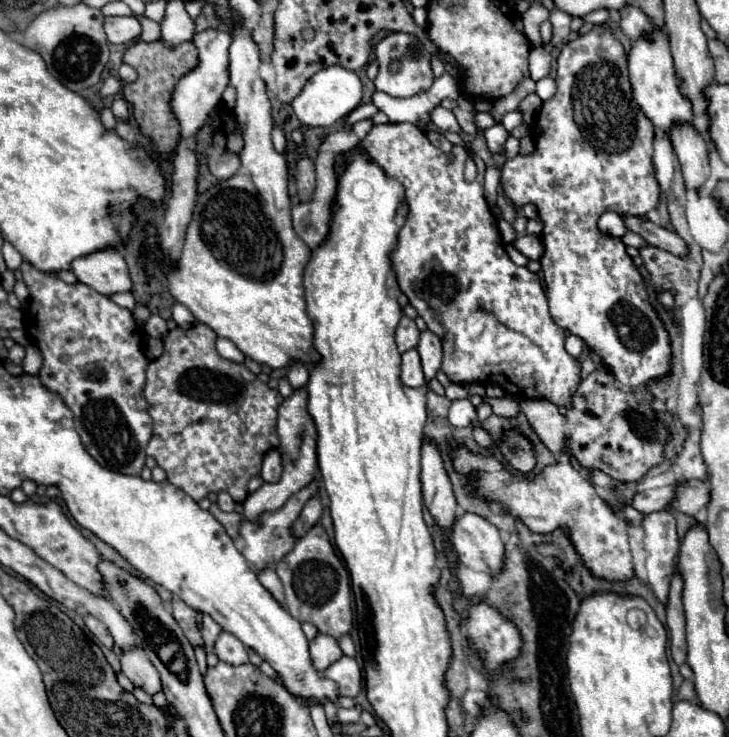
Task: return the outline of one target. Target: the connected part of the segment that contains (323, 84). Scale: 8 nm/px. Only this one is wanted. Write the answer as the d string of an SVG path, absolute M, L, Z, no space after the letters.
M332 65L308 79L302 93L292 101L292 109L302 125L308 127L332 127L340 119L344 119L350 111L358 107L362 99L362 83L354 71L348 71L346 67Z

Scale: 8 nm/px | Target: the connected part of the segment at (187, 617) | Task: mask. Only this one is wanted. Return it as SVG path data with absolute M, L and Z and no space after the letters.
M176 597L170 601L170 607L172 607L174 619L182 627L184 635L188 637L188 641L192 645L202 645L202 637L200 637L200 631L196 629L196 619L194 619L196 617L196 611L192 607L188 607L184 601L176 599Z

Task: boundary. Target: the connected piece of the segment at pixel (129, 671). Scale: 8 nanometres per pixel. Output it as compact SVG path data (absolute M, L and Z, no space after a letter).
M132 647L132 651L124 651L120 655L122 673L138 687L142 687L146 693L160 691L160 675L156 667L150 663L150 659L144 655L142 647Z

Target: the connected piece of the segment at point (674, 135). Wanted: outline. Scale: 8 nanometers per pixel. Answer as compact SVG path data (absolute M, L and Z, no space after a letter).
M688 121L680 123L680 127L672 127L670 141L680 159L686 187L700 189L710 175L706 137L692 127L692 121Z

